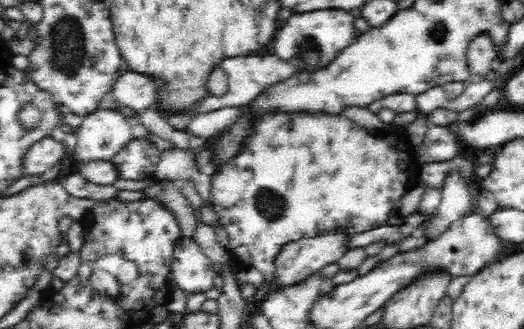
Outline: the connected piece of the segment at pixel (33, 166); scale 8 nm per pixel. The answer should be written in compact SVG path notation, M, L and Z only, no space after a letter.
M51 136L33 143L21 159L21 177L39 177L39 175L43 175L45 171L68 156L66 145Z

